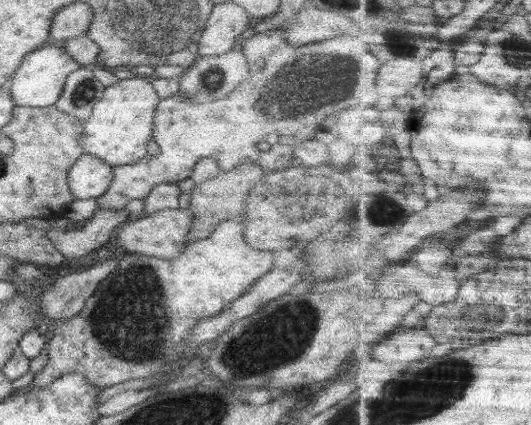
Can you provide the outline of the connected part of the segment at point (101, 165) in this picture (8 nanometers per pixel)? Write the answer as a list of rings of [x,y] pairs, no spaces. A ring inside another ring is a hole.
[[[84,154],[67,170],[67,182],[75,200],[102,196],[110,187],[112,167],[94,156]]]

